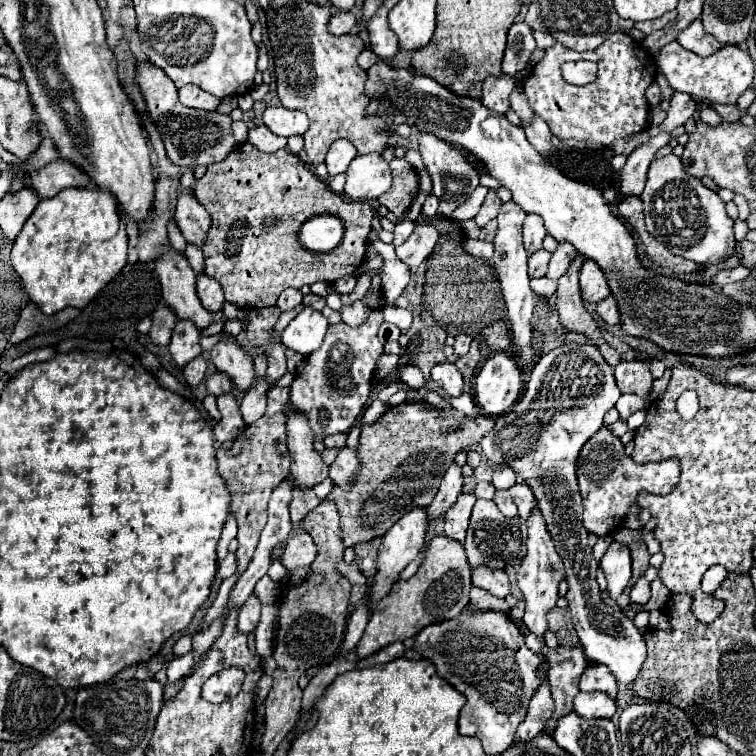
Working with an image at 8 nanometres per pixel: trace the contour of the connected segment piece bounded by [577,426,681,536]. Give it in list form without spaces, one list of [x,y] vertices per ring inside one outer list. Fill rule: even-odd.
[[[601,428],[579,452],[577,460],[577,480],[583,498],[583,526],[595,536],[609,536],[619,526],[623,526],[627,512],[635,504],[639,492],[649,492],[655,496],[667,496],[679,484],[679,460],[667,458],[661,462],[637,464],[625,454],[623,442],[609,430]]]

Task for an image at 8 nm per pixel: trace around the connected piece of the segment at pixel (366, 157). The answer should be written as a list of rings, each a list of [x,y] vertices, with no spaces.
[[[379,152],[355,156],[345,174],[347,174],[347,182],[345,182],[343,192],[351,200],[377,200],[383,192],[387,192],[391,188],[391,170]]]

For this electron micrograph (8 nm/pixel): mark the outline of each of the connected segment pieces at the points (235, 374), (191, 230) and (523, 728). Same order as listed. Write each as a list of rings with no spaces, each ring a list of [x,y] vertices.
[[[223,332],[221,340],[213,346],[211,362],[219,372],[229,374],[239,390],[249,390],[249,386],[255,380],[251,356],[237,344],[235,336],[227,332]]]
[[[181,184],[177,188],[175,220],[187,242],[195,246],[203,244],[207,228],[211,226],[211,216],[207,214],[203,204],[195,198],[195,194],[189,188],[183,188]]]
[[[545,658],[539,664],[539,668],[537,668],[539,688],[535,690],[535,694],[533,694],[533,698],[529,702],[529,710],[527,710],[525,720],[517,728],[515,742],[527,742],[533,736],[537,736],[539,732],[543,732],[545,730],[545,724],[549,722],[549,718],[553,714],[553,696],[551,696],[547,672],[549,672],[549,660]]]

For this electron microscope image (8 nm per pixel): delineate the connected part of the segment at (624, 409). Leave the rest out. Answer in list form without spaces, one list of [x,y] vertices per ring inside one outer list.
[[[621,394],[621,398],[619,398],[619,402],[615,404],[615,408],[619,410],[619,414],[621,414],[621,418],[627,418],[633,410],[637,410],[637,408],[643,408],[645,404],[643,404],[643,400],[639,400],[635,394]]]

